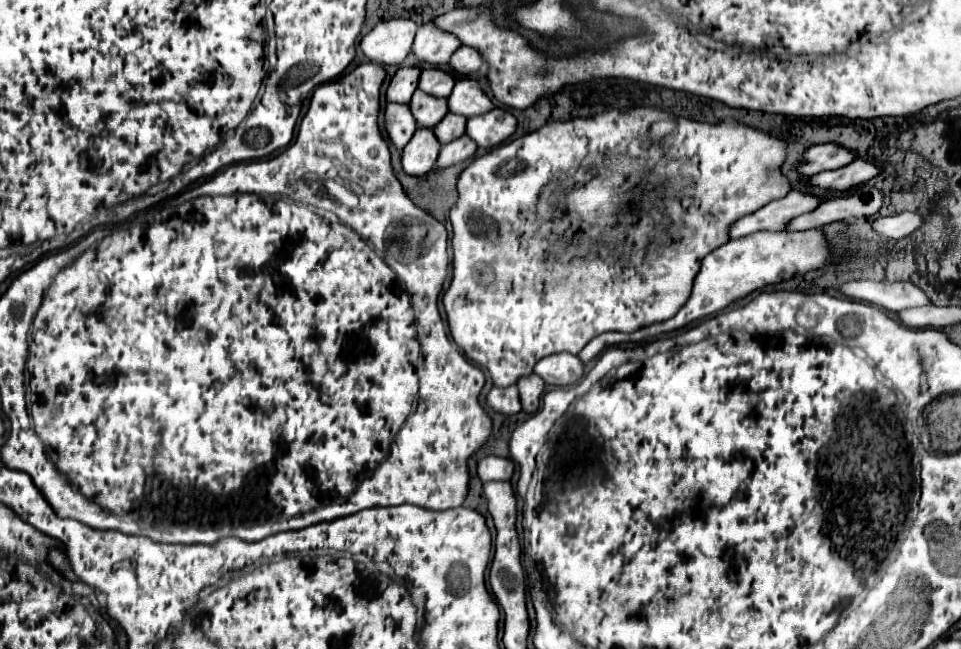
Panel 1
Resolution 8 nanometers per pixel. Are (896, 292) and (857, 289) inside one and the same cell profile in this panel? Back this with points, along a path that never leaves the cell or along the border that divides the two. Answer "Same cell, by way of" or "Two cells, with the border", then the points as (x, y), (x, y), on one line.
Same cell, by way of (877, 293)

